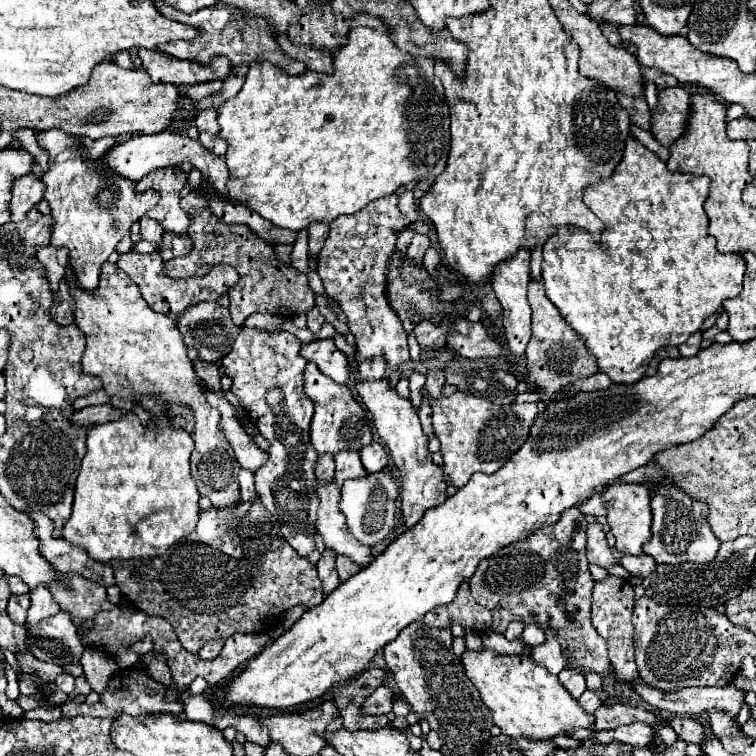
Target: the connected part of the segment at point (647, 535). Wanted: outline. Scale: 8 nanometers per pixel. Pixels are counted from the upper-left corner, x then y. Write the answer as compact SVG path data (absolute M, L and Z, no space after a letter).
M619 481L603 493L603 499L607 507L607 521L611 525L611 533L617 539L615 549L619 553L629 553L629 555L643 553L643 543L651 539L651 519L653 519L649 507L649 487L641 483Z

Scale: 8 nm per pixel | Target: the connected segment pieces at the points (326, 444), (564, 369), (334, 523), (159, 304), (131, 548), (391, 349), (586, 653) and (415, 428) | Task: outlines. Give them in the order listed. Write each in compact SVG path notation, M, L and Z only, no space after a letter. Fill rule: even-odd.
M307 363L305 371L305 393L315 405L315 413L311 419L311 443L317 453L337 453L339 449L361 449L373 441L371 427L365 415L365 409L355 401L351 389L347 385L339 385L333 379L325 377L315 363Z
M531 277L529 289L527 289L527 299L533 309L533 323L531 323L533 335L531 335L531 341L525 351L527 371L529 371L527 381L535 383L539 387L539 393L557 393L565 385L597 373L597 359L593 359L593 355L589 355L585 341L577 335L577 331L573 331L565 323L565 319L561 317L557 307L553 307L549 297L545 295L541 279ZM545 385L547 385L547 389L545 389Z
M317 479L315 491L319 497L319 511L317 511L315 527L317 527L317 533L323 535L325 545L341 555L347 555L361 567L369 565L371 547L357 543L357 539L353 539L353 535L349 535L349 531L345 527L345 517L341 515L341 511L337 507L339 505L339 487L337 487L335 479L331 479L325 485Z
M135 249L127 251L127 253L121 253L119 259L117 259L117 265L133 279L133 283L137 283L143 299L147 301L147 305L157 311L157 313L163 313L163 315L181 315L187 307L191 305L197 305L201 301L217 301L223 293L227 293L231 287L237 285L239 281L239 275L233 267L229 265L215 265L207 277L189 277L189 279L169 279L163 271L163 259L161 255L155 251L155 253L137 253Z
M165 409L157 411L157 427L143 425L133 413L125 413L111 423L93 425L87 431L87 453L83 457L77 485L73 513L63 527L63 539L87 549L89 557L101 563L111 559L157 557L175 545L179 539L195 531L199 517L199 491L189 473L189 457L193 439L183 429L171 427L171 417Z
M387 195L369 203L357 215L341 215L331 223L331 233L317 257L317 269L325 285L325 293L339 301L349 319L349 331L357 339L357 359L371 359L383 355L387 367L405 367L409 363L407 333L397 319L389 299L385 299L385 271L389 271L389 255L395 251L397 235L411 223L399 211L399 197Z
M577 507L567 509L561 521L537 529L521 543L503 547L493 557L479 563L473 579L469 581L473 599L487 607L493 615L491 629L505 633L511 621L535 623L541 629L555 629L561 645L585 671L599 675L609 673L607 643L591 625L591 589L593 577L585 557L585 529L587 521Z
M355 371L355 389L365 403L365 407L371 411L375 427L383 443L389 447L389 453L395 461L395 467L399 469L399 487L401 487L401 509L403 509L403 521L405 525L415 525L425 509L431 509L433 505L439 505L447 499L445 495L445 477L441 467L437 467L429 453L429 439L421 431L421 423L417 417L417 409L411 405L409 399L403 399L387 379L373 379L365 381Z

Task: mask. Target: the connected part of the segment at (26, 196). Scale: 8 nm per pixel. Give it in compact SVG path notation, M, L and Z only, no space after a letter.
M25 175L13 183L13 199L11 199L11 221L23 221L27 217L27 211L35 207L45 193L45 183L41 183L39 177Z

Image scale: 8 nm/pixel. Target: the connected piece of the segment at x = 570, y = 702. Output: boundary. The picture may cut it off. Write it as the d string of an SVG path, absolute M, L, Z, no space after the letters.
M489 649L469 651L461 655L461 663L469 681L477 687L481 701L491 709L493 723L501 727L503 735L509 737L533 737L551 739L565 729L587 727L593 729L595 717L573 699L557 675L551 675L545 667L537 665L529 653L523 655L499 655Z

